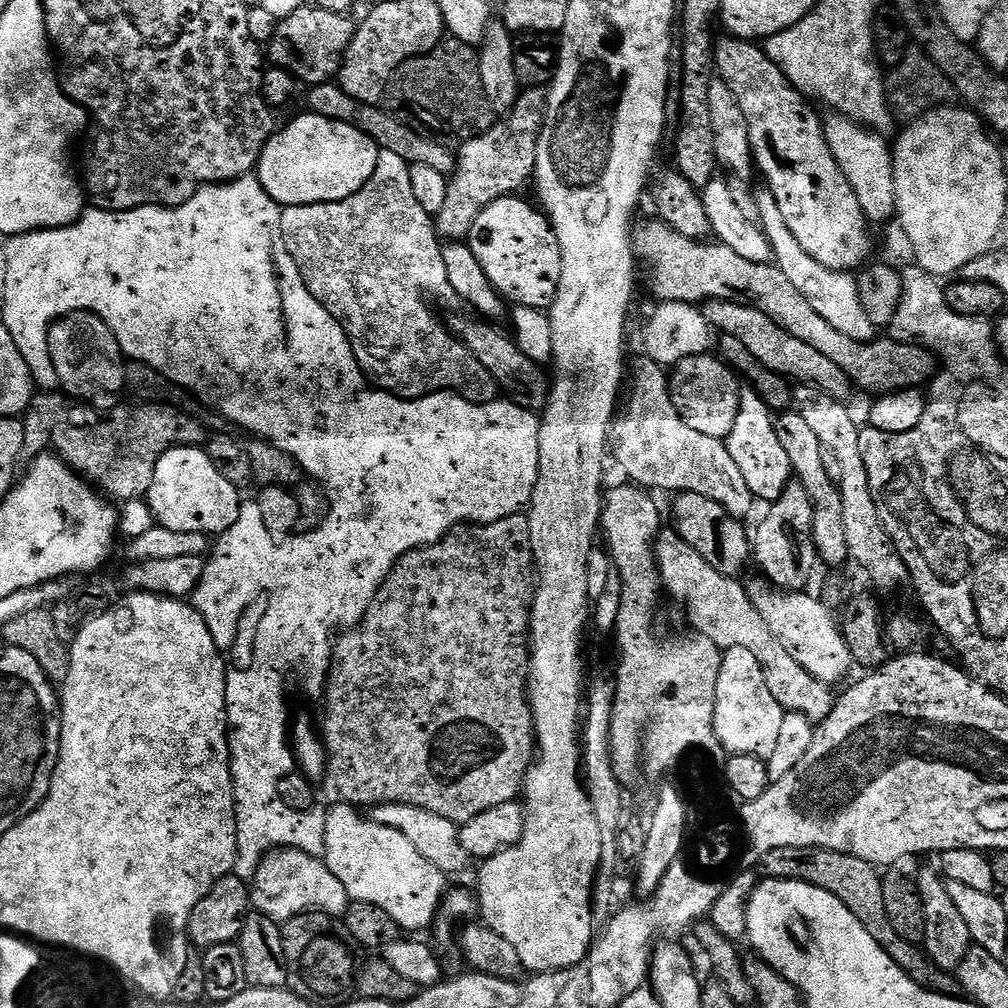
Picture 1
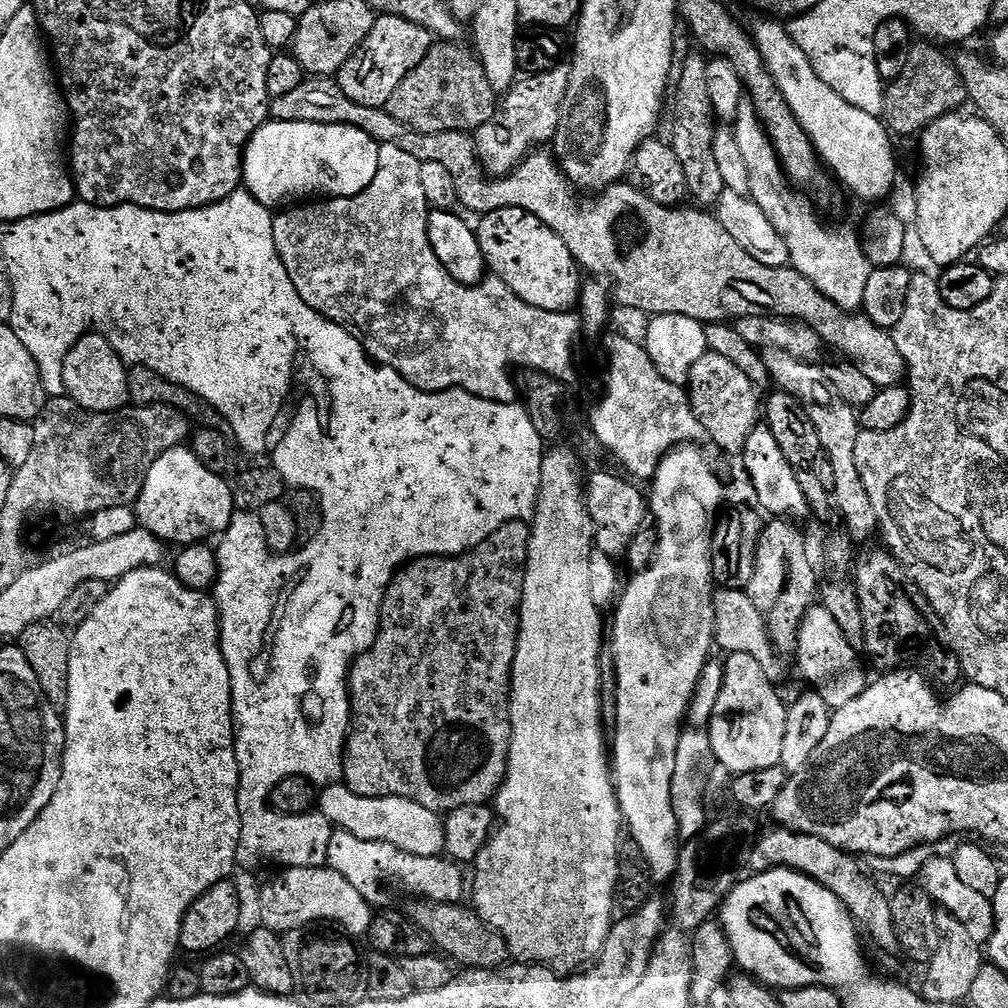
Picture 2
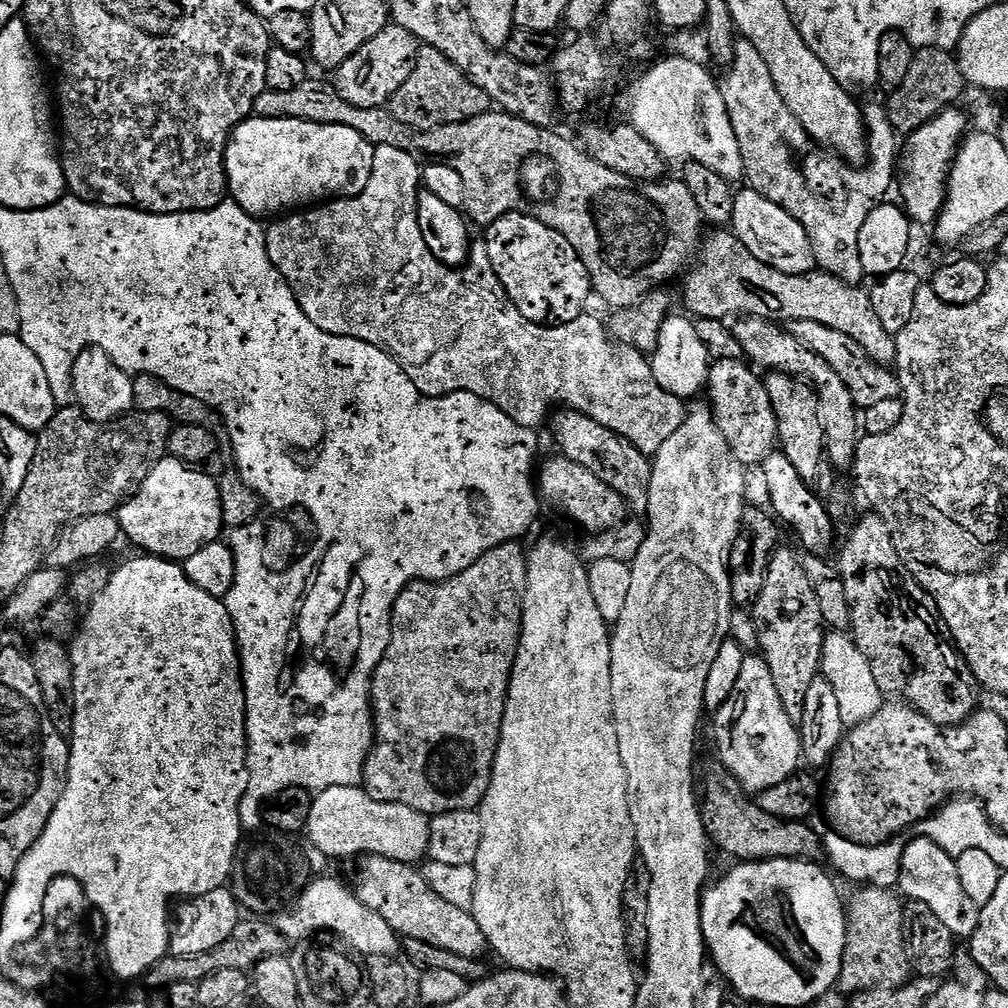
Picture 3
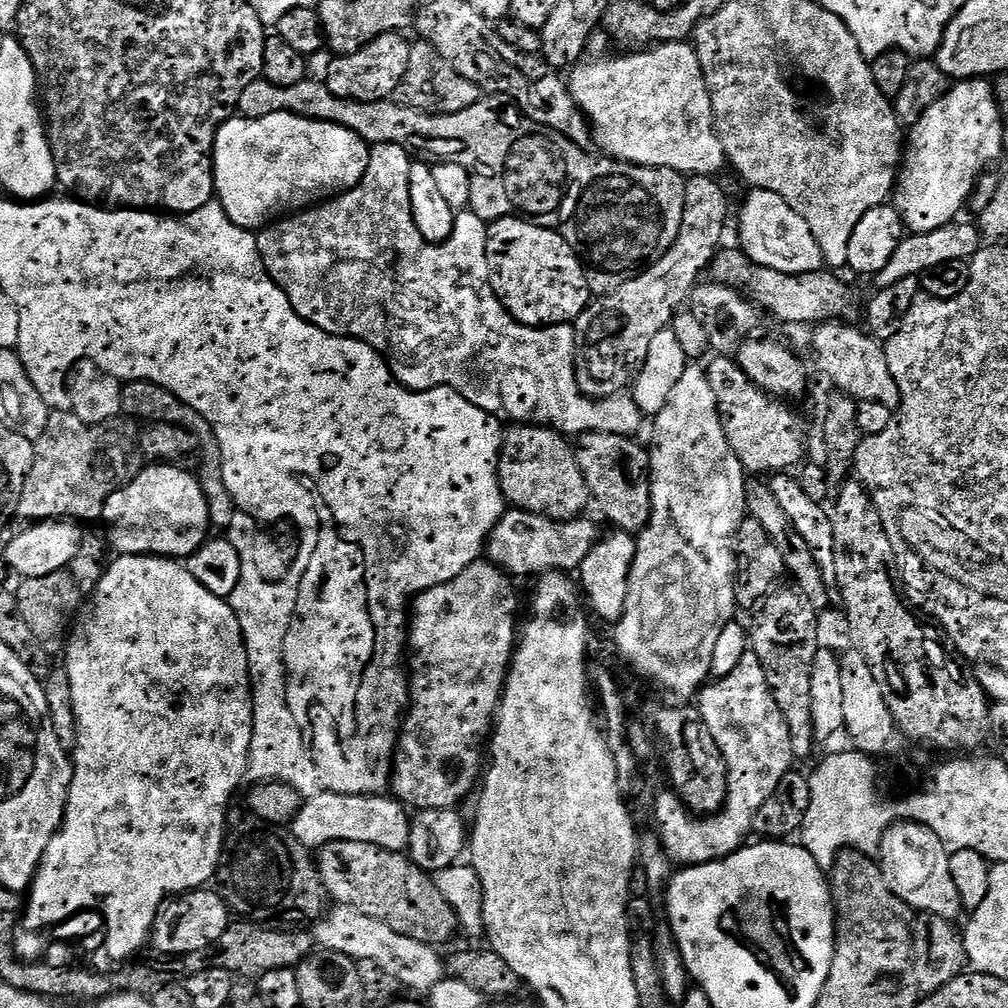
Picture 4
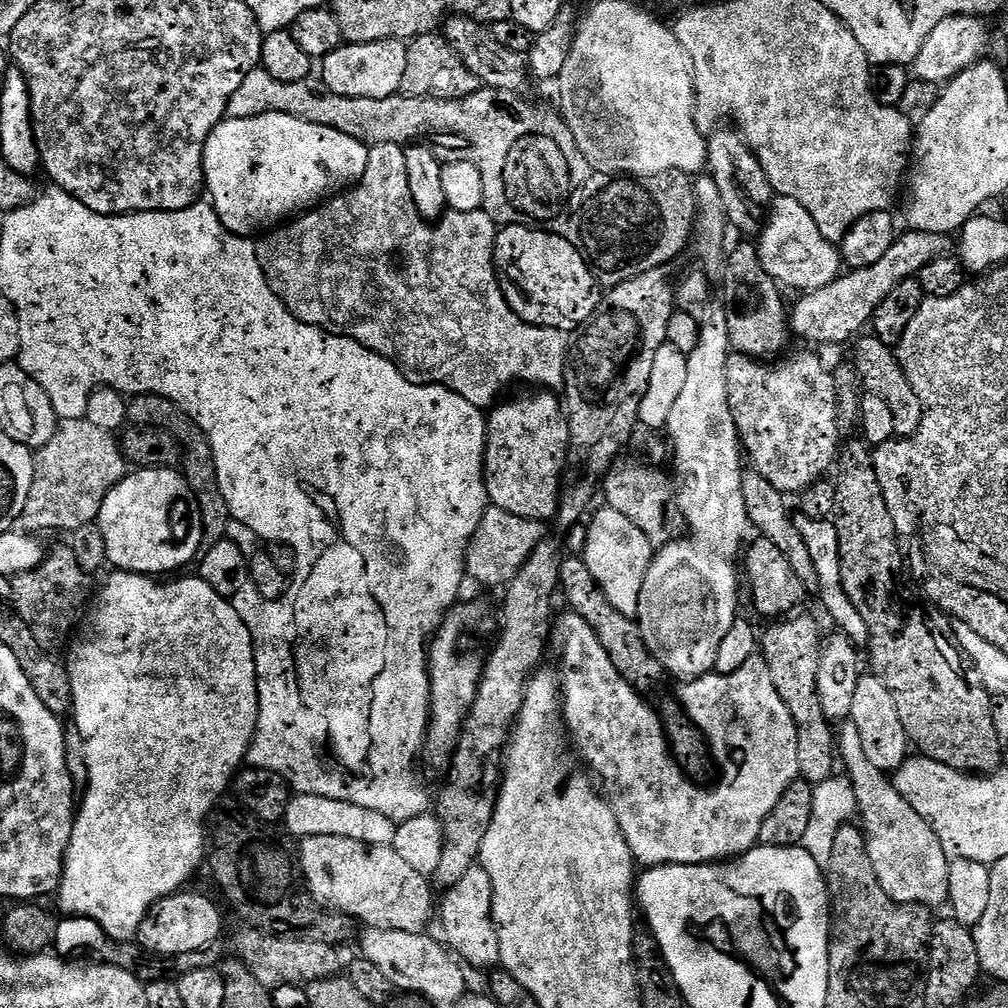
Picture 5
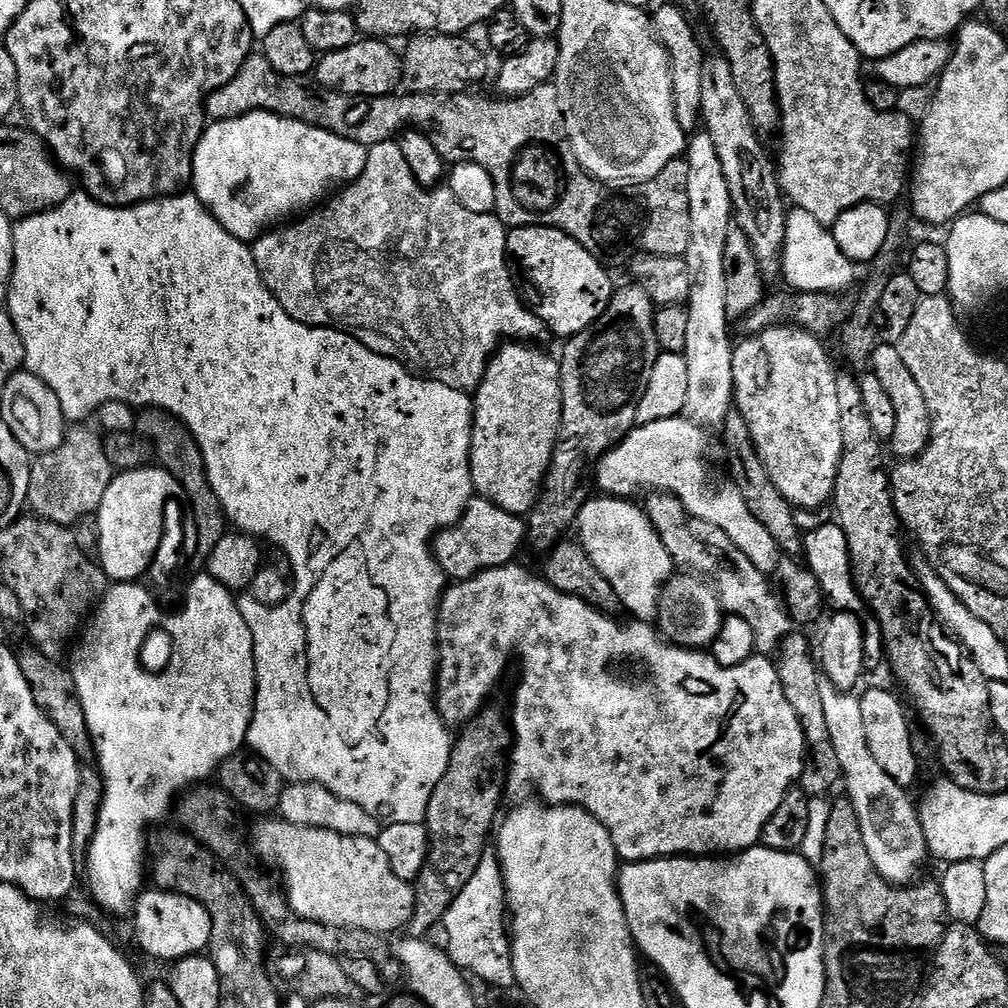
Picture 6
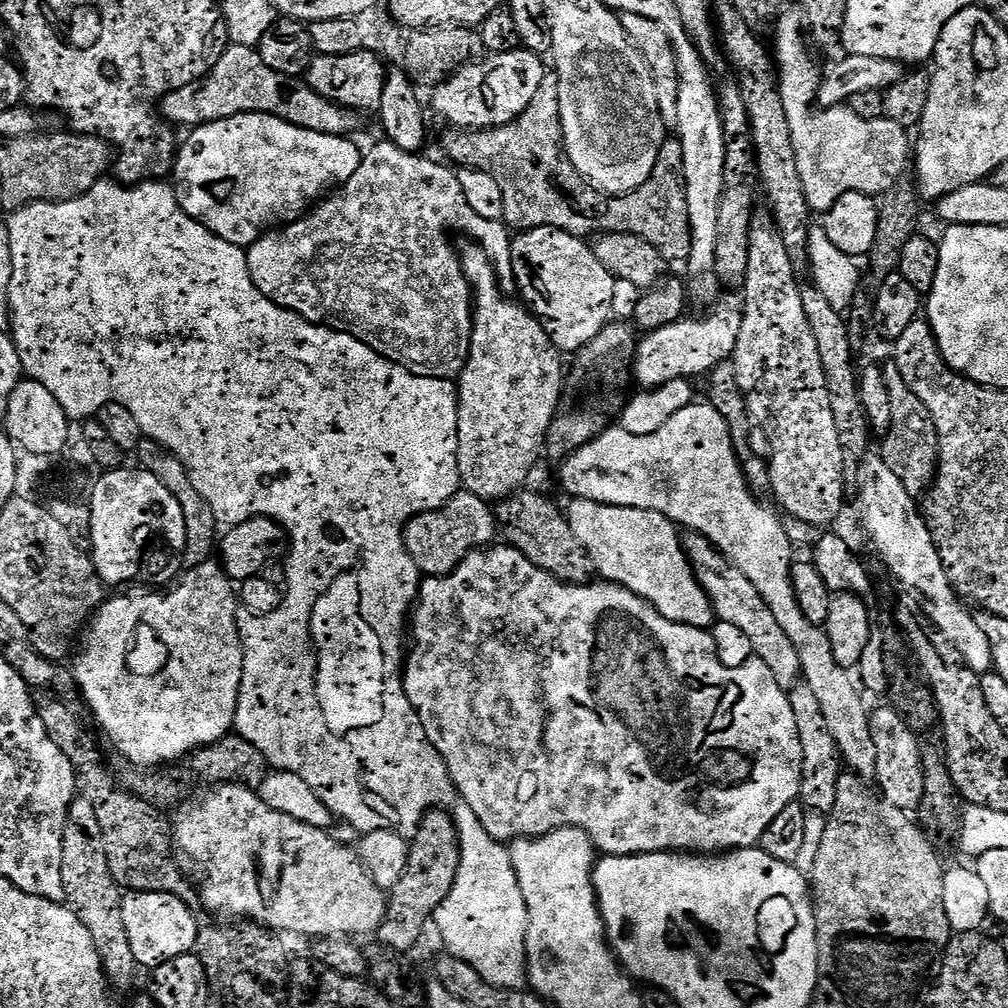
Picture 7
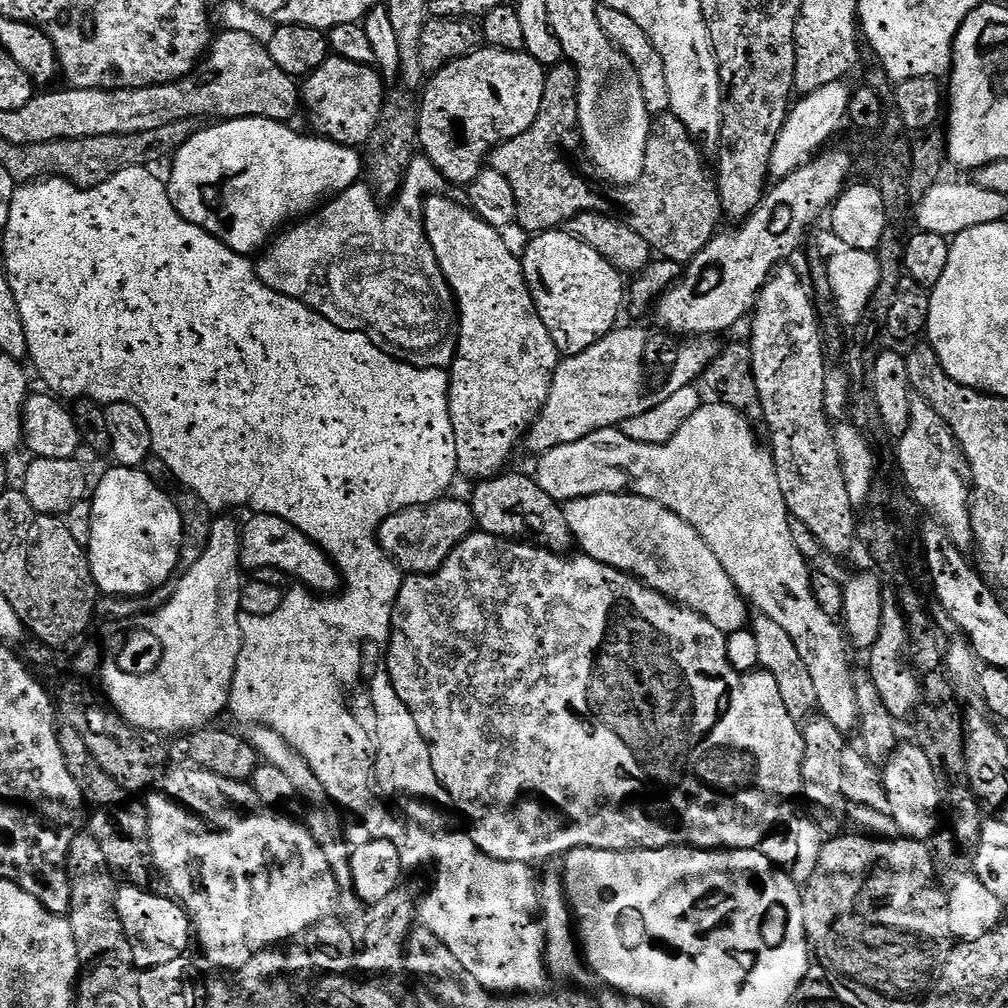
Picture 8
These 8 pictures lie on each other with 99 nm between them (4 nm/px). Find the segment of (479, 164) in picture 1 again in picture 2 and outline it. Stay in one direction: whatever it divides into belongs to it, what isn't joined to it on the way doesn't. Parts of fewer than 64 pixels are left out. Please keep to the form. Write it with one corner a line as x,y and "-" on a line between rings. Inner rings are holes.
557,66
545,72
525,75
517,79
508,92
503,93
490,122
486,122
474,133
476,153
489,176
508,176
527,156
541,146
551,145
552,139
556,137
558,122
562,118
562,106
569,82
568,68

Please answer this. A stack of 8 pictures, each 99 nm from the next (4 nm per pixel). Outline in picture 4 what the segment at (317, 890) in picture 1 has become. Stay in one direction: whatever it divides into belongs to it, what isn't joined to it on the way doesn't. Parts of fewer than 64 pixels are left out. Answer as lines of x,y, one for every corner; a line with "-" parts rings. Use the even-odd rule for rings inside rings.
336,906
323,918
315,921
314,940
317,945
328,948
329,953
341,952
357,962
373,960
394,978
397,985
413,988
416,992
427,994
438,981
445,979
446,964
435,947
423,944
414,938
406,938
406,934
398,934
398,930
390,930
386,922
378,922
378,918
370,918
353,908

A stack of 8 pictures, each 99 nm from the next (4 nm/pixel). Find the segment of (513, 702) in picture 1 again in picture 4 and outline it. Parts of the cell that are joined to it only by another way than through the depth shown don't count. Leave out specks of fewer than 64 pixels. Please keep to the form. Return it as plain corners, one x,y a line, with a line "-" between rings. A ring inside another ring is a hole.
481,558
468,566
466,570
462,570
462,574
458,574
458,578
454,578
442,586
427,588
410,605
410,623
406,645
408,651
406,664
410,669
410,707
402,721
402,731
398,737
396,754
392,761
392,778
390,781
390,788
395,799
409,809
456,808
472,791
473,795
481,783
482,769
486,764
486,745
494,731
494,721
500,710
500,700
504,696
504,684
508,680
508,669
512,666
512,658
518,647
516,611
520,608
520,596
516,593
516,584
517,581
507,572
502,571
491,561

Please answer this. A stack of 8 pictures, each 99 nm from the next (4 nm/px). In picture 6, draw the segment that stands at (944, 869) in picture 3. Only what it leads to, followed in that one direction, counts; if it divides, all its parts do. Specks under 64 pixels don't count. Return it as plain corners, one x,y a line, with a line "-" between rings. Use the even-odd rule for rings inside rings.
827,678
820,681
820,697
826,714
826,727
830,730
830,742
838,754
838,766
845,788
846,799
858,814
858,826
862,826
862,842
866,842
866,854
889,884
907,886
921,875
924,863
930,860
930,845
924,834
917,805
912,804
909,789
903,788
882,766
878,766
870,746
866,743
866,730
862,723
862,706
859,699
848,690
836,688

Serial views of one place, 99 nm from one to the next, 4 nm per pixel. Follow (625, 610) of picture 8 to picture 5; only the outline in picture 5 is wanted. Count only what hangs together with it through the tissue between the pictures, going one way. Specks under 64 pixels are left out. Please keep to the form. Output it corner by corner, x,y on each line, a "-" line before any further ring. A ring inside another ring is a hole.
571,610
565,613
554,628
557,637
564,636
564,661
558,667
564,726
575,755
580,755
592,767
591,775
598,784
600,779
602,795
612,808
633,861
637,865
644,864
640,866
645,869
661,868
663,864
711,864
727,862
757,847
766,814
774,810
778,798
786,794
786,786
800,774
798,730
794,718
790,718
790,710
786,710
786,702
782,702
778,690
774,690
763,655
752,656
750,662
729,676
698,676
683,685
679,703
707,740
711,759
715,767
716,764
720,767
720,781
716,792
680,792
681,769
664,768
666,741
661,713
657,709
655,712
640,697
643,695
620,676
614,662
610,662
610,654
602,650
602,642
598,642
594,630
586,626
584,619

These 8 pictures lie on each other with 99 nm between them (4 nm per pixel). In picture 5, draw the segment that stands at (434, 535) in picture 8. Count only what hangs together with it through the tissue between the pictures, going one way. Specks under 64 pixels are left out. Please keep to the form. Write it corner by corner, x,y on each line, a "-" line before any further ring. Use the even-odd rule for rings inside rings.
489,506
478,522
478,530
468,539
468,549
464,551
464,571
469,581
477,580
488,588
503,589
512,575
522,566
538,546
538,542
546,539
545,525
539,520
518,518
518,514
510,514
501,508

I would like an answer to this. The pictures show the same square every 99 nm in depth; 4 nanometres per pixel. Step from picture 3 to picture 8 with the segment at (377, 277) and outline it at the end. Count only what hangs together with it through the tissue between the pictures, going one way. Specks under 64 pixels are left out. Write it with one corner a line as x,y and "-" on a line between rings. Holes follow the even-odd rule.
414,158
410,162
404,171
404,184
385,207
389,207
385,212
380,209
383,207
371,187
358,182
341,196
329,200
303,222
289,227
263,253
265,256
255,261
258,278
270,290
291,300
301,300
318,314
328,316
336,314
332,312
340,312
341,321
347,322
353,329
369,333
385,352
397,360
403,360
415,368
451,369
458,335
456,300
438,266
438,258
434,258
434,250
424,229
425,198
443,193
443,188
446,188
444,175
423,158

